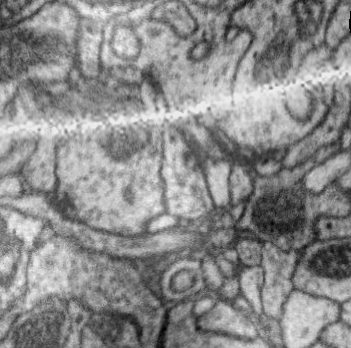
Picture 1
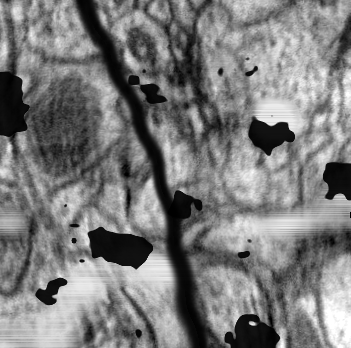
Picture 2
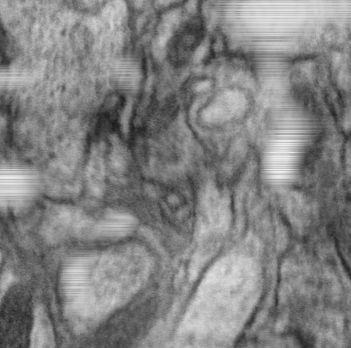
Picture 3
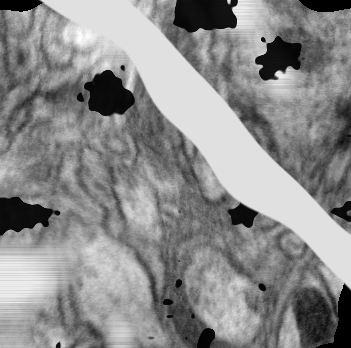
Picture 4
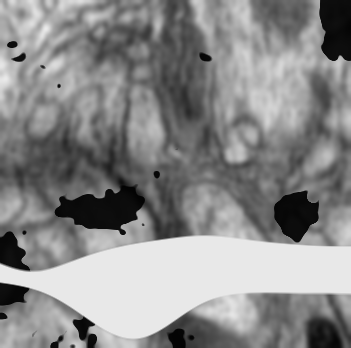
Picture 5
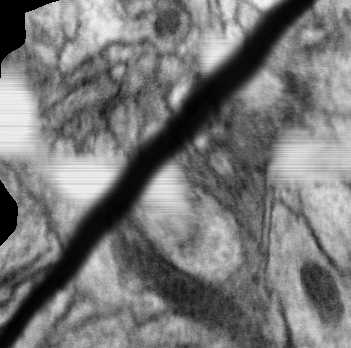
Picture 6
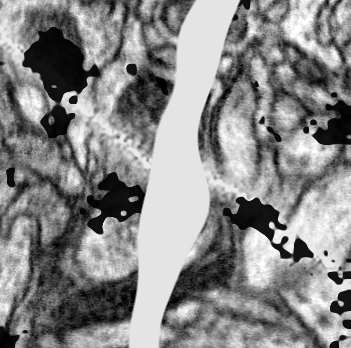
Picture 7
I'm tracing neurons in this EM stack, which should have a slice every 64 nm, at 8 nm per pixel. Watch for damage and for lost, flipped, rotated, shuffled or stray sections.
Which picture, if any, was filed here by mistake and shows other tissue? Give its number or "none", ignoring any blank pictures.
1

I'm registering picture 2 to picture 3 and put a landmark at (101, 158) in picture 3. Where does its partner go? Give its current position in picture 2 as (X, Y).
(216, 165)

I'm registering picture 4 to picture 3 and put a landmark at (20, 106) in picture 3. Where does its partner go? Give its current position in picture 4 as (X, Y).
(345, 103)

